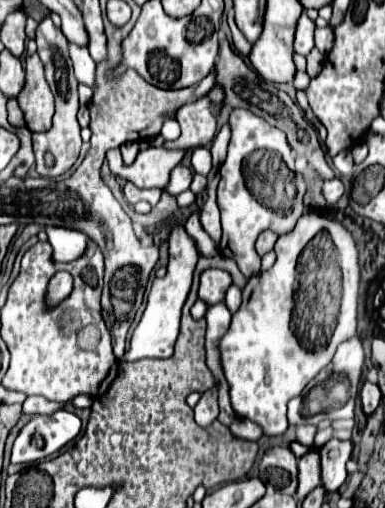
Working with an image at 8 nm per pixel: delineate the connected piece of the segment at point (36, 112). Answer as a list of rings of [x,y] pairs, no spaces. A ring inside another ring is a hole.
[[[38,54],[26,56],[26,82],[16,96],[30,132],[46,132],[52,126],[54,96],[46,84]]]

